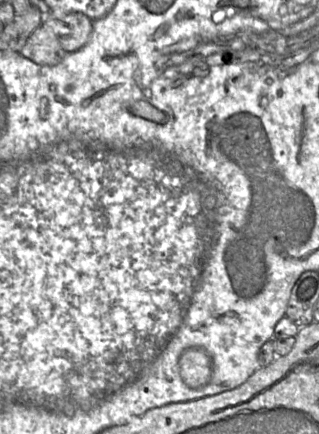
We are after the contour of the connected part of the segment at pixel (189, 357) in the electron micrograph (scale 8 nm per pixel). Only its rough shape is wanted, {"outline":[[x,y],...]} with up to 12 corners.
{"outline":[[187,349],[179,360],[182,381],[204,387],[212,376],[211,355]]}

